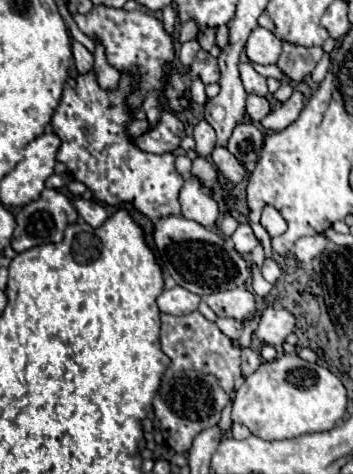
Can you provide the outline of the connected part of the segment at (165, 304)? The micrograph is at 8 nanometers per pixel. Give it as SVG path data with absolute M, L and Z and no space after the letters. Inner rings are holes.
M175 286L171 290L163 290L161 296L157 298L157 306L163 314L173 314L173 316L183 316L183 314L189 314L193 310L197 310L197 304L199 304L199 296L181 288L181 286Z

